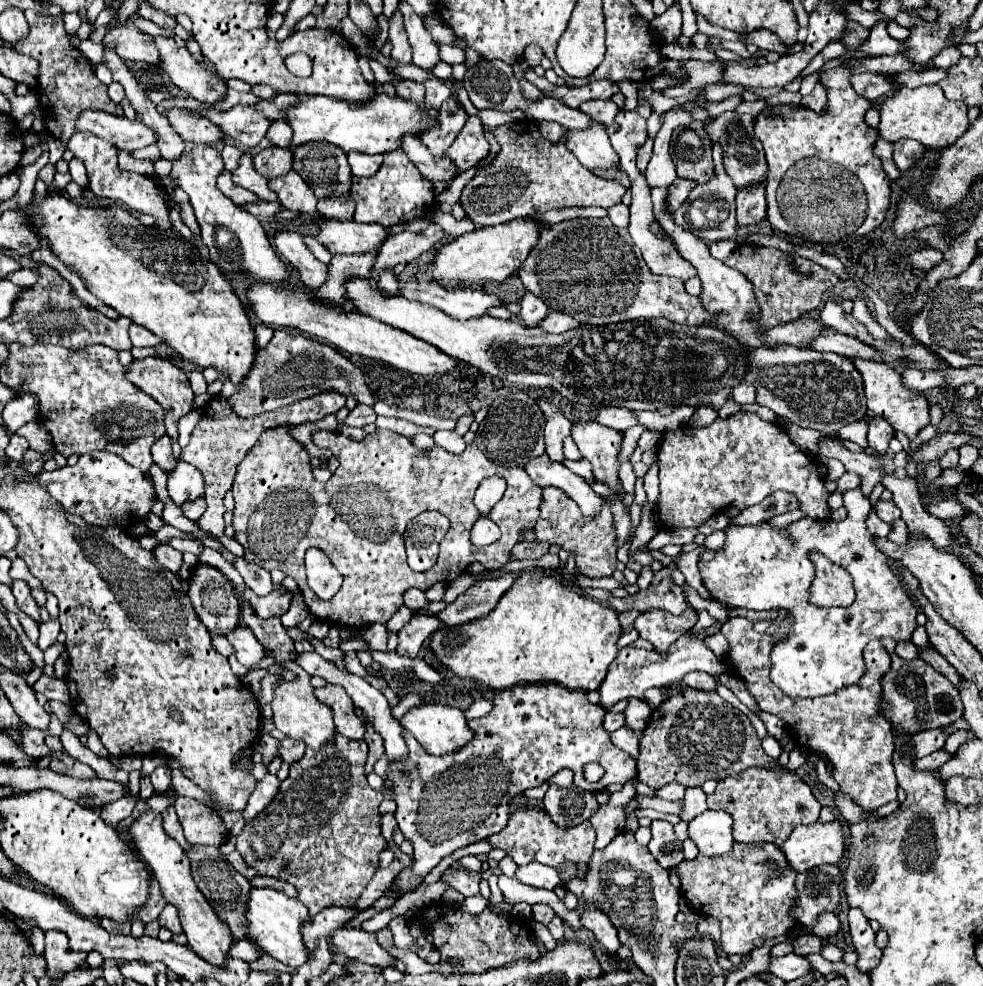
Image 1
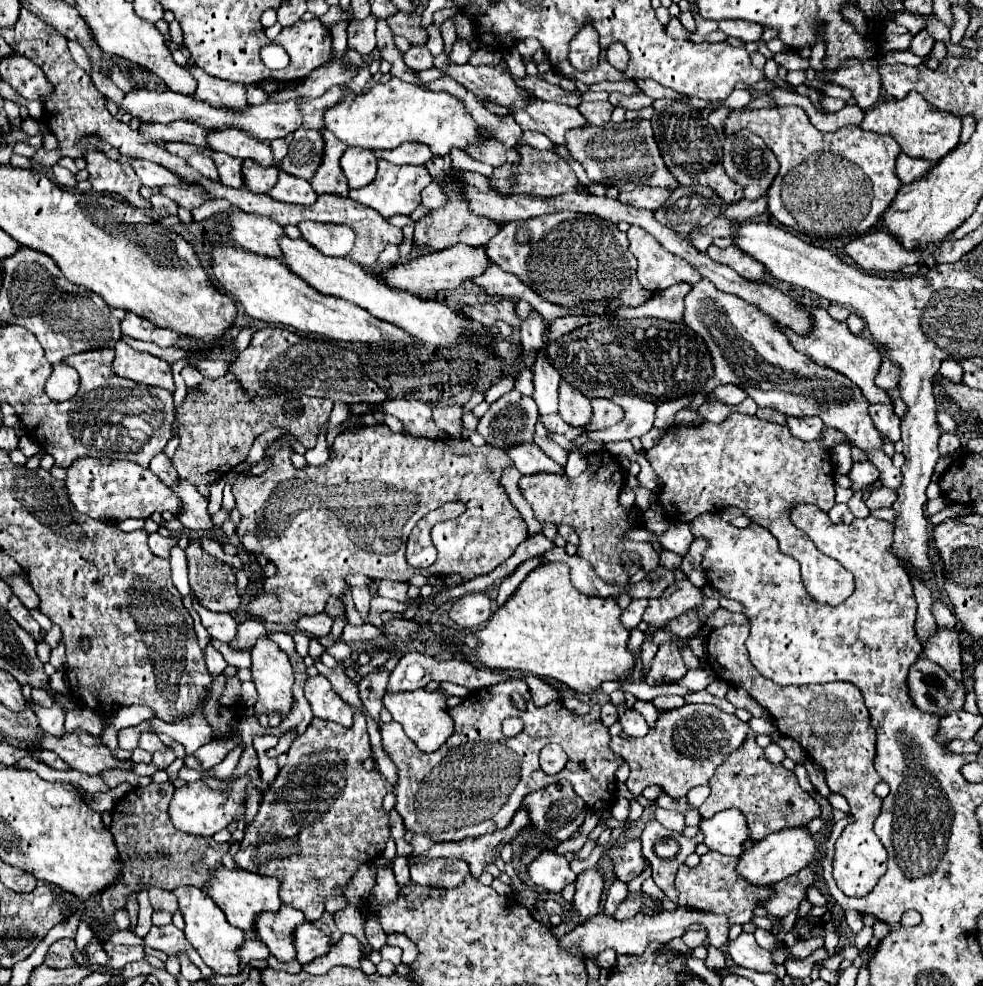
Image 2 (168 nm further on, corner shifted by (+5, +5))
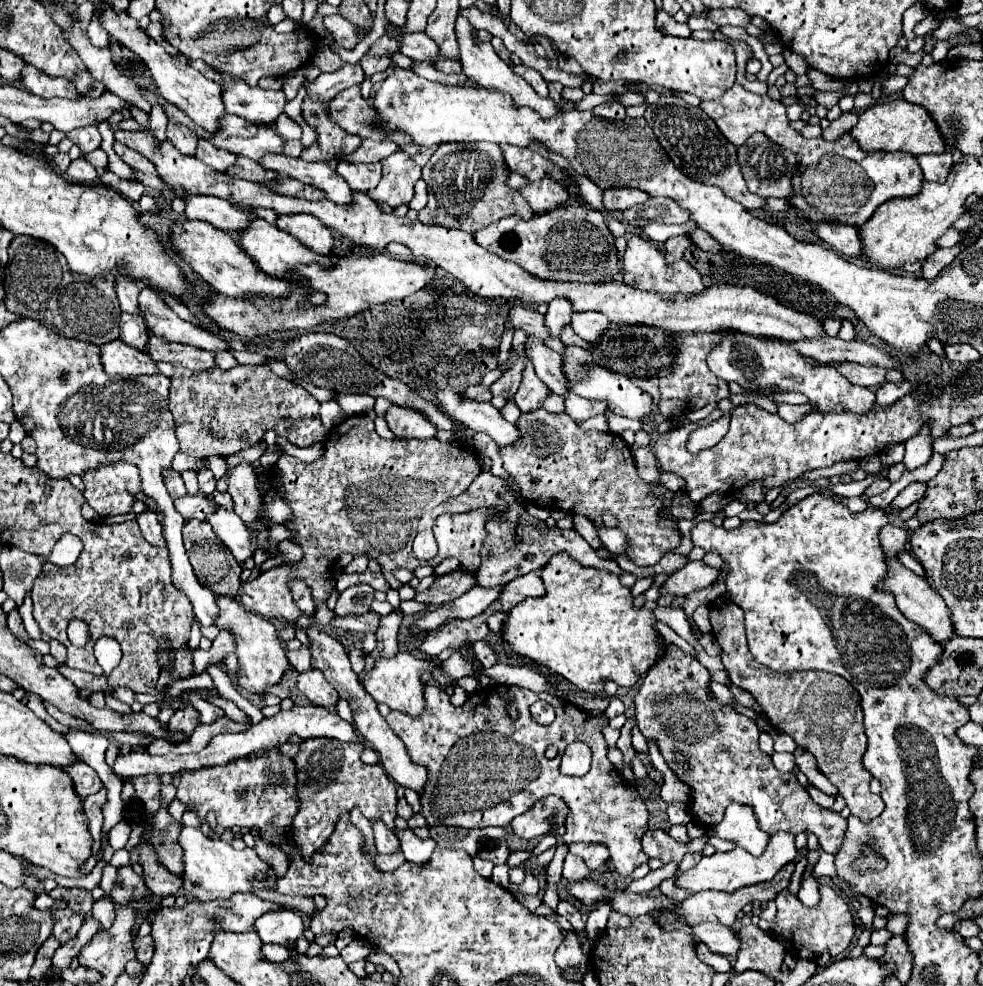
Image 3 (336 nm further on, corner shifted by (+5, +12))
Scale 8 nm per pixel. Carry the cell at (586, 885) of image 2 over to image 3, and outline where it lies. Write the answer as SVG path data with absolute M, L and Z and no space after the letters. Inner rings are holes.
M569 844L567 846L571 854L575 856L583 856L583 860L587 860L587 864L591 864L591 868L599 868L599 864L605 864L609 858L609 852L603 844Z

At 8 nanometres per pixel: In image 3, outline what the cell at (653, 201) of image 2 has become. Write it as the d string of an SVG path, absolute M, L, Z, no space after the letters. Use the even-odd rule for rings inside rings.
M611 188L603 192L603 206L607 210L625 210L645 200L645 192L639 192L637 188Z

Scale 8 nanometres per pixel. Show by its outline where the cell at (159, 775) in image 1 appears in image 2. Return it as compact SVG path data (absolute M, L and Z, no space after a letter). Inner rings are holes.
M165 747L165 749L157 751L157 753L153 753L153 761L151 761L151 763L153 763L155 767L159 767L159 769L165 769L167 765L173 763L173 759L175 759L173 751L171 751L169 747Z

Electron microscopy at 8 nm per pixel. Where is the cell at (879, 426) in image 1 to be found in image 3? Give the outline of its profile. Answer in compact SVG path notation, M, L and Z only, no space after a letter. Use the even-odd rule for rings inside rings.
M909 380L903 382L885 382L881 384L875 394L877 394L877 404L881 406L891 406L895 400L899 400L901 396L905 396L907 392L913 390L913 384Z

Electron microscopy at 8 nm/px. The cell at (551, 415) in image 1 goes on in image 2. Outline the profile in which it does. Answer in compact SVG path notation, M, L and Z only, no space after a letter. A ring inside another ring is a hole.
M539 357L533 365L533 393L531 399L537 403L541 415L557 413L557 389L559 389L559 373L547 359Z

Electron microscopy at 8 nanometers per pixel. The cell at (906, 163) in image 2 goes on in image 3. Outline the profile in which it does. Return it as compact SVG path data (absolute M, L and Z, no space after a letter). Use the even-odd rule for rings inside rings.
M943 152L937 156L919 156L919 162L927 182L945 182L953 168L951 152Z

